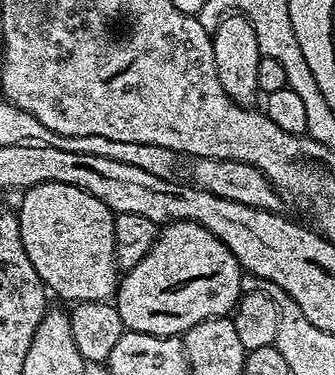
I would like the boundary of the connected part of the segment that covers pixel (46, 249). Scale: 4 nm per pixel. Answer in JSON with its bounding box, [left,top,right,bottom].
[16,183,120,304]

